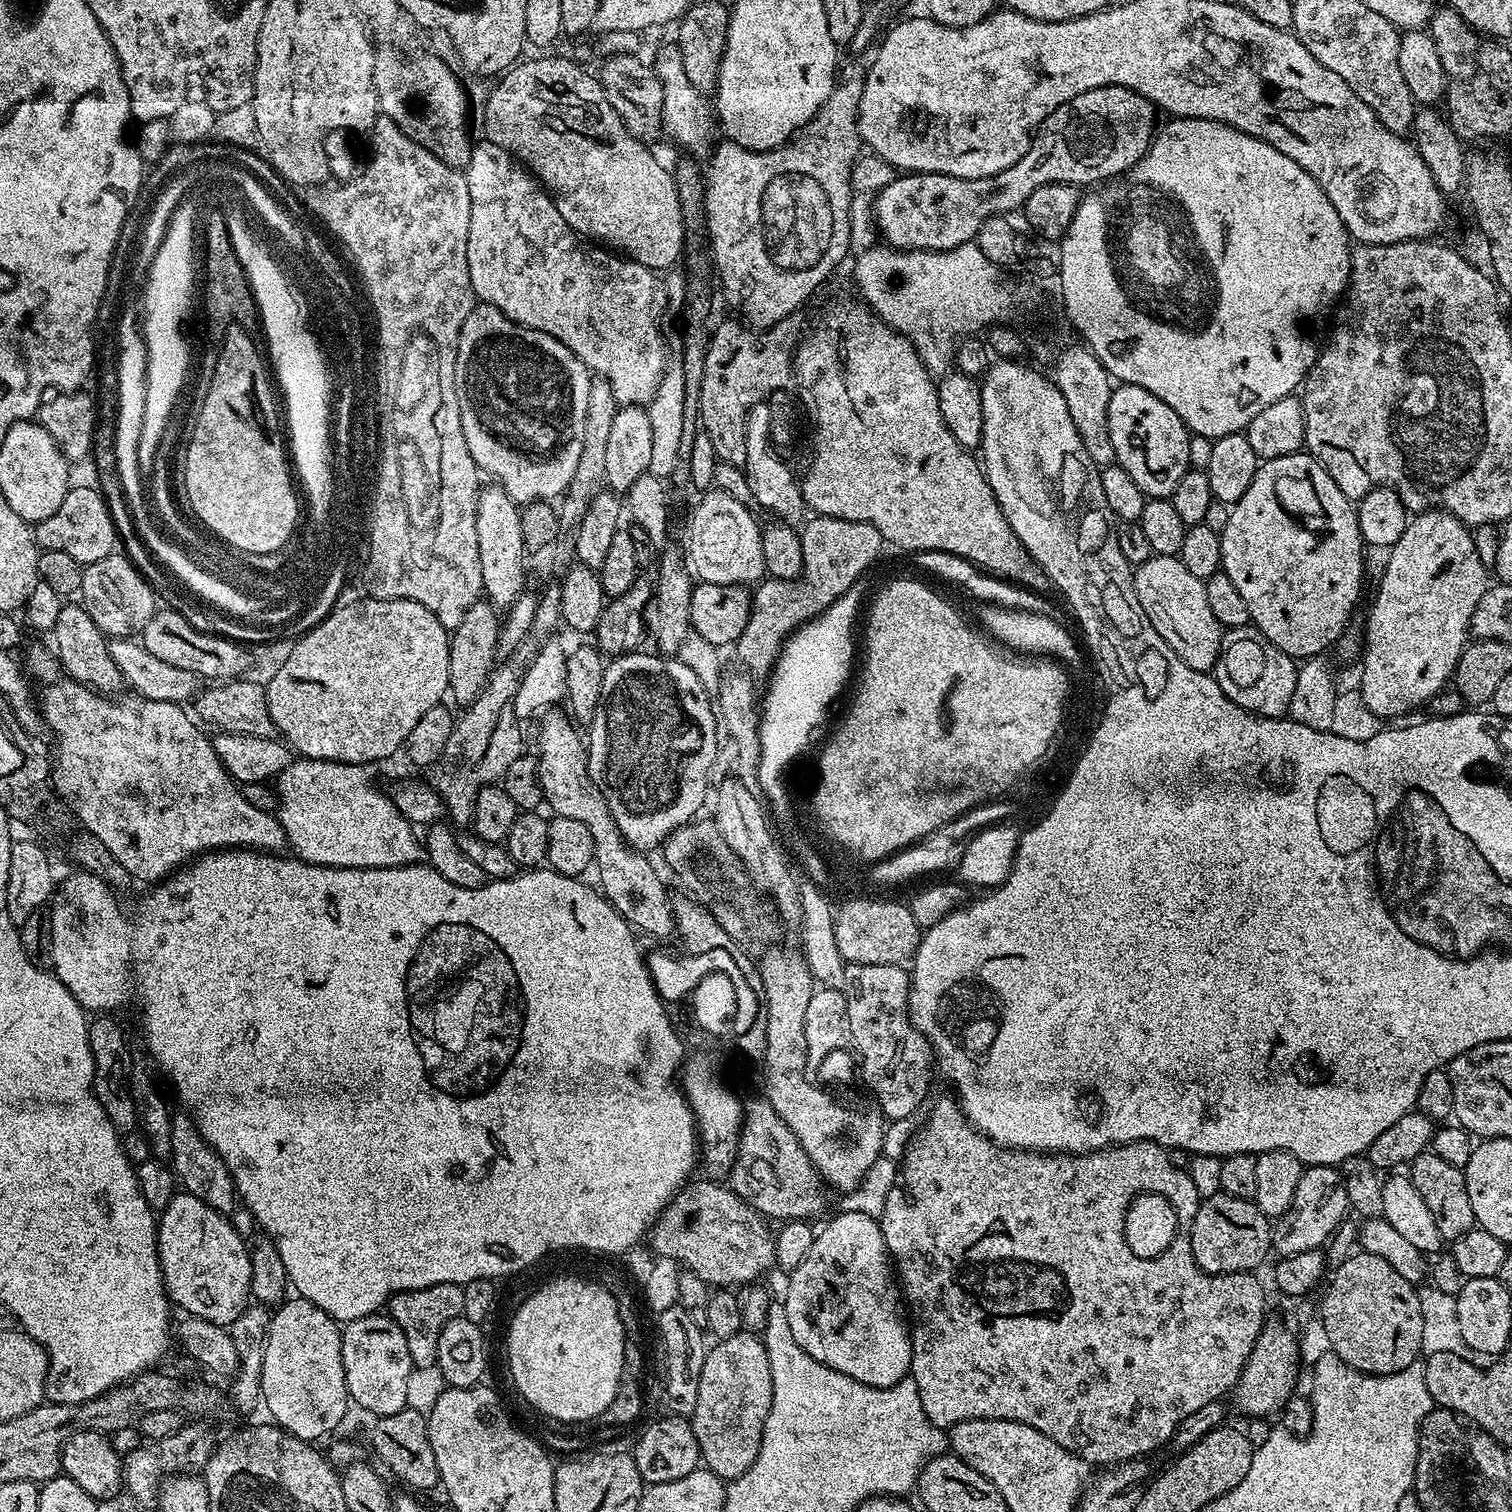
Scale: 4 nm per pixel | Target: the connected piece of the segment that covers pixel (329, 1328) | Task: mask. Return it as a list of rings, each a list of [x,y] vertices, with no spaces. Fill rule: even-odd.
[[[288,1298],[284,1303],[279,1305],[272,1312],[272,1321],[270,1322],[270,1330],[266,1338],[266,1358],[262,1362],[262,1374],[260,1375],[260,1394],[262,1397],[263,1407],[268,1407],[268,1412],[273,1421],[284,1431],[297,1436],[299,1440],[307,1440],[309,1442],[316,1442],[319,1436],[324,1436],[327,1432],[332,1432],[344,1420],[344,1415],[350,1409],[350,1397],[348,1394],[348,1387],[346,1386],[346,1378],[344,1377],[344,1367],[342,1366],[342,1346],[340,1345],[340,1333],[342,1331],[341,1325],[333,1320],[330,1314],[326,1314],[326,1310],[322,1310],[318,1306],[314,1306],[314,1302],[305,1300],[303,1298]]]

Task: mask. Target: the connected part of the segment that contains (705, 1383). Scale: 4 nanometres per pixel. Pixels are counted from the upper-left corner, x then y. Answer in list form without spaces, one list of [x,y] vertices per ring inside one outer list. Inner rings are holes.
[[[741,1330],[728,1339],[717,1341],[714,1346],[705,1353],[702,1374],[699,1375],[698,1400],[690,1423],[698,1439],[703,1465],[720,1479],[733,1480],[750,1468],[761,1449],[765,1420],[773,1402],[773,1375],[770,1373],[769,1354],[759,1335]]]

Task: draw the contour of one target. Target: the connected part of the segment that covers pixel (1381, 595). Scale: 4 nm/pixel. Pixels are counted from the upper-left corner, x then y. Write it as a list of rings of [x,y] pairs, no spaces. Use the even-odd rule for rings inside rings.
[[[1433,510],[1430,512],[1415,513],[1409,519],[1406,530],[1402,534],[1402,538],[1398,538],[1398,542],[1394,542],[1394,546],[1387,553],[1388,565],[1384,568],[1384,573],[1380,576],[1380,585],[1376,588],[1376,597],[1372,600],[1372,605],[1368,608],[1368,621],[1364,624],[1364,634],[1362,633],[1362,659],[1364,665],[1361,666],[1360,685],[1358,691],[1362,704],[1369,709],[1374,715],[1381,718],[1387,716],[1404,716],[1407,712],[1412,712],[1415,708],[1423,709],[1428,701],[1440,692],[1445,691],[1444,684],[1453,679],[1456,663],[1458,658],[1466,649],[1466,645],[1470,640],[1470,632],[1472,626],[1472,615],[1474,614],[1474,606],[1478,606],[1478,602],[1482,602],[1482,594],[1486,594],[1486,590],[1490,587],[1489,569],[1484,569],[1484,564],[1480,561],[1480,552],[1476,549],[1476,544],[1472,541],[1469,525],[1462,523],[1458,518],[1454,518],[1454,514]]]

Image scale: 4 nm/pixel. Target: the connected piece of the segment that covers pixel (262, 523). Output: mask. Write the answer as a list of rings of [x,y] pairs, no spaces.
[[[227,328],[219,344],[220,353],[208,380],[208,393],[200,404],[200,417],[192,428],[188,449],[184,452],[182,469],[188,495],[186,504],[188,508],[192,507],[193,514],[205,524],[202,525],[209,533],[230,546],[256,554],[277,552],[296,532],[302,508],[296,505],[296,492],[292,489],[294,476],[290,471],[286,432],[282,427],[274,380],[265,357],[262,352],[260,357],[256,349],[259,348],[257,341],[252,340],[246,330]]]

